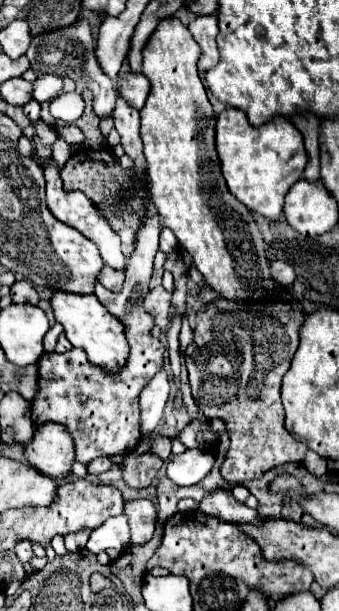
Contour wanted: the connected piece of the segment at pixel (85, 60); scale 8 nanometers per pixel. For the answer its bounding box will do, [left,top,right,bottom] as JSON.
[27,17,115,117]

